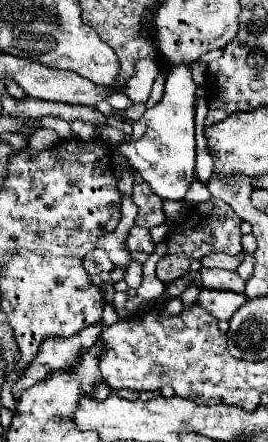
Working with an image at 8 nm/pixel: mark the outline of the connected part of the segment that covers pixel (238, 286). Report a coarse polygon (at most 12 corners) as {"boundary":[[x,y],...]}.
{"boundary":[[202,268],[202,286],[244,292],[236,270]]}

